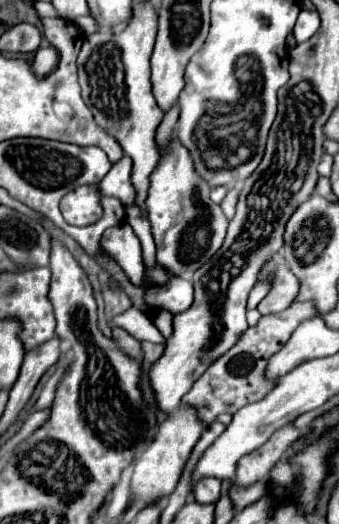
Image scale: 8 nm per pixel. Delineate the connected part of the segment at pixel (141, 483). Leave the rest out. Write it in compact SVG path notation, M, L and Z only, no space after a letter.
M181 405L175 413L171 413L161 423L157 437L135 463L135 471L133 471L133 479L131 479L131 499L129 499L131 505L143 507L149 503L165 501L171 495L171 491L175 489L175 485L181 477L181 471L191 455L191 449L195 447L195 443L199 441L199 437L203 433L203 423L197 413L199 411L193 405Z

